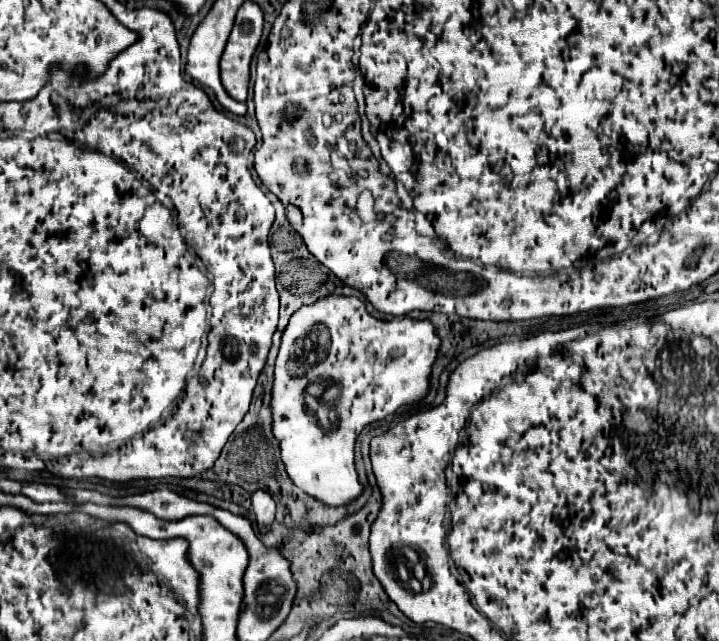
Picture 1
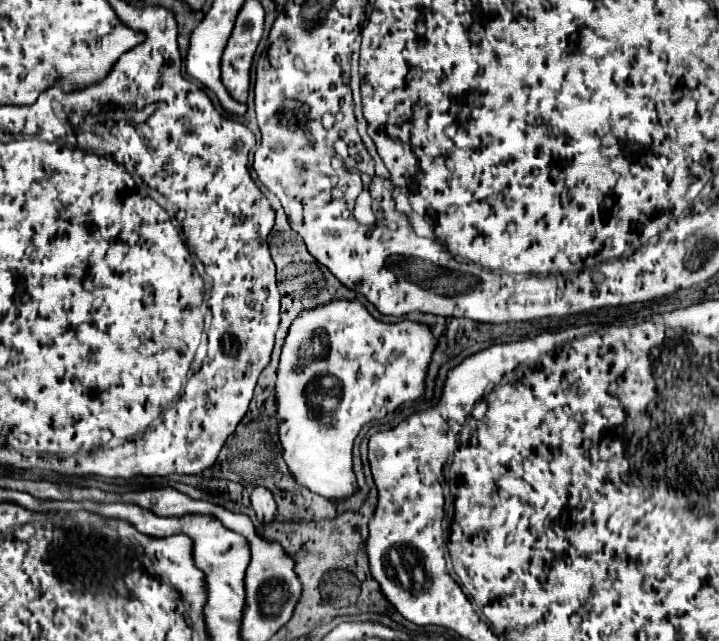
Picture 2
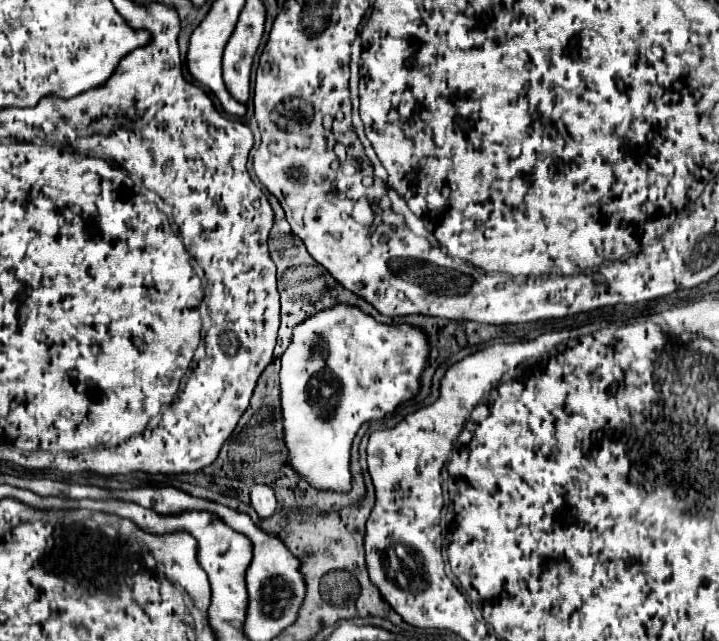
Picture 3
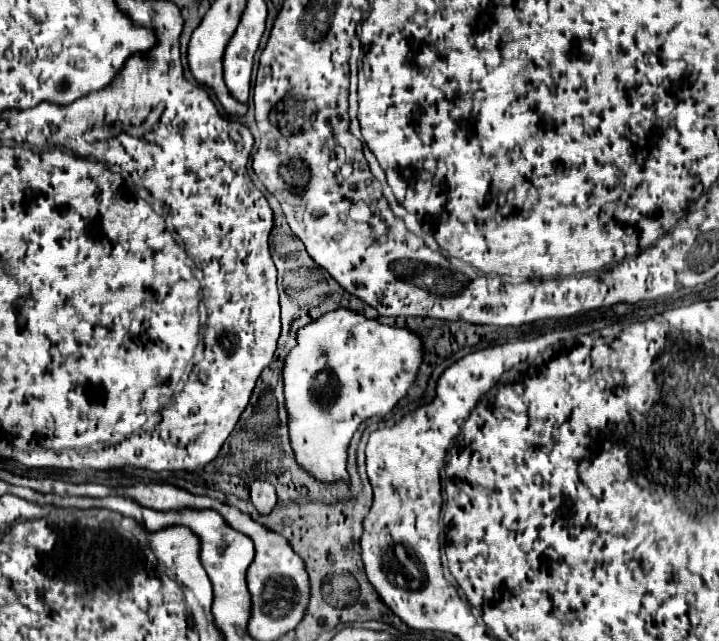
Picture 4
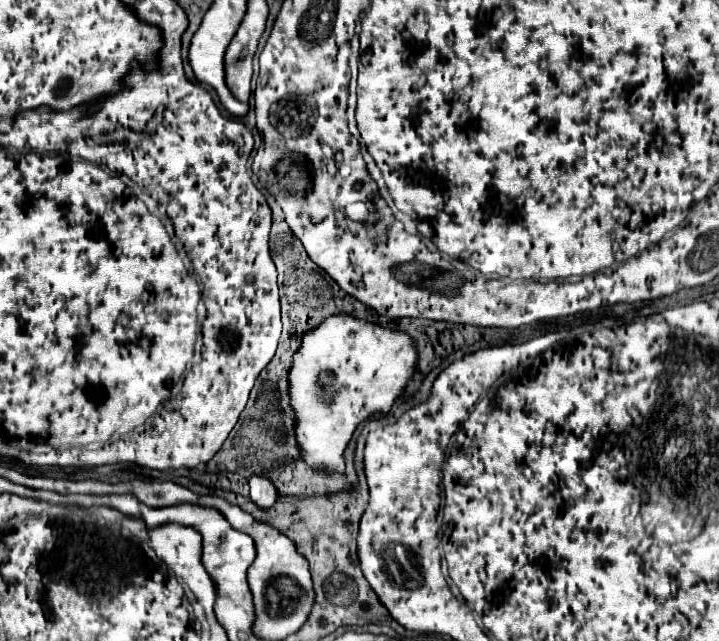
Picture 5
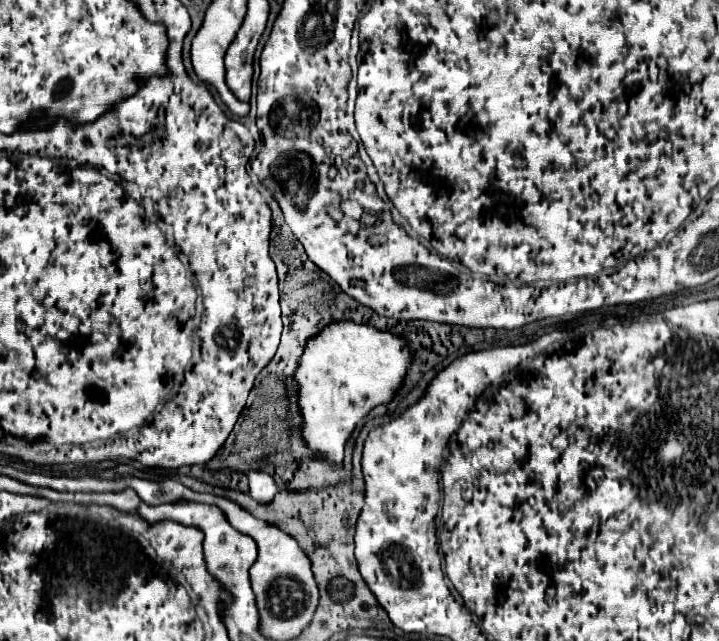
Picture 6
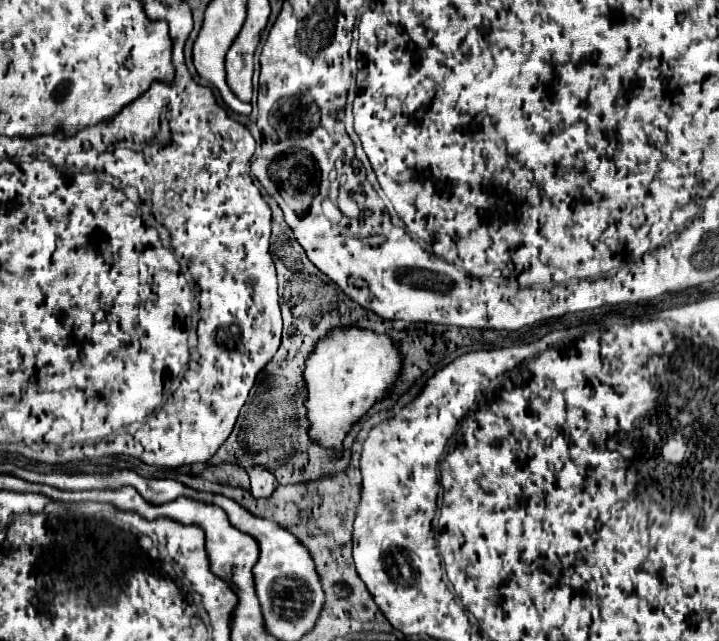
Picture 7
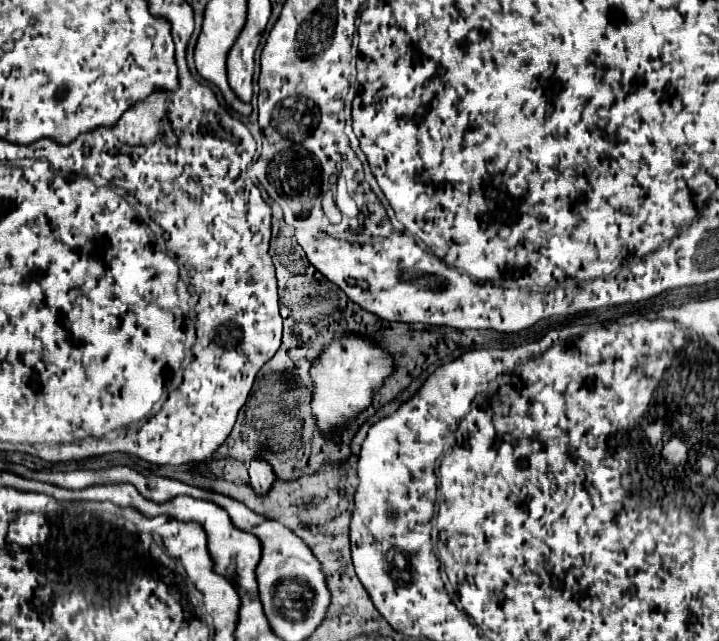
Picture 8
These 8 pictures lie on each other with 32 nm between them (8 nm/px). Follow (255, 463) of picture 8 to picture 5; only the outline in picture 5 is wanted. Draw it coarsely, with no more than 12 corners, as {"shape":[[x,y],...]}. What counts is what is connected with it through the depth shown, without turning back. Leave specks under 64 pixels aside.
{"shape":[[250,476],[250,498],[270,508],[278,490],[270,478]]}

